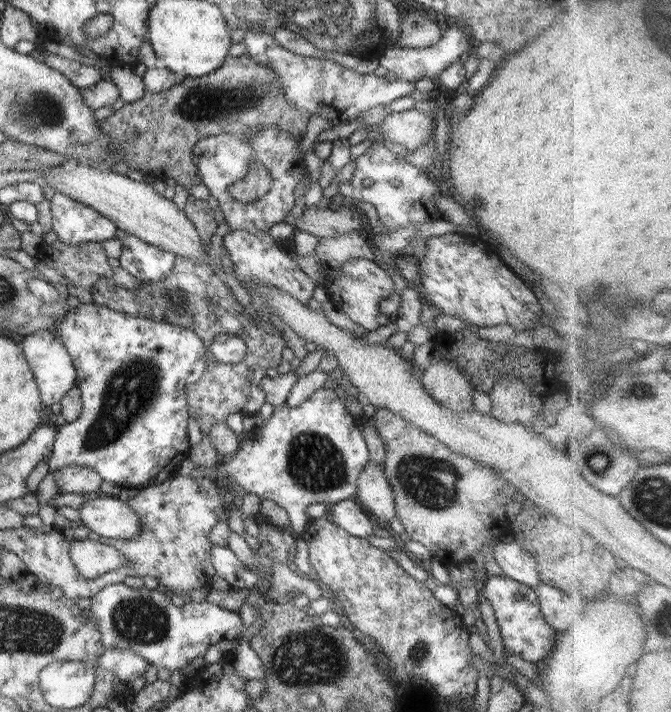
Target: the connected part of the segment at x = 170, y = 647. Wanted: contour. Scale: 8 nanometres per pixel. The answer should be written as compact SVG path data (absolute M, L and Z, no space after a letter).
M124 583L106 586L92 599L92 620L97 622L99 638L105 648L131 650L158 670L180 671L196 657L204 656L212 644L235 640L245 630L237 612L220 608L211 602L178 601L145 586L132 589Z

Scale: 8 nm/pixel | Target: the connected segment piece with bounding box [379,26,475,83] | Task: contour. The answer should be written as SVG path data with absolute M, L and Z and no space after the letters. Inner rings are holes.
M452 26L452 28L446 28L442 40L439 40L434 46L428 48L387 48L384 54L379 58L379 66L384 66L389 71L389 76L396 77L396 79L405 80L414 83L416 80L423 76L428 76L435 80L437 76L453 63L458 63L460 56L471 50L475 43L472 36L466 28L458 28L458 26Z

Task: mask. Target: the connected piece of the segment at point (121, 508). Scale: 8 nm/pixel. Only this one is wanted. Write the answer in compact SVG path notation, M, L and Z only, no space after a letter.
M93 495L79 508L77 524L109 539L131 539L139 535L141 520L127 501L118 496Z

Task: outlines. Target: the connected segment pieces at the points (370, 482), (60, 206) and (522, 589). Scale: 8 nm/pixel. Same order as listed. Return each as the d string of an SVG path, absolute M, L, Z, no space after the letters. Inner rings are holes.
M368 462L359 474L355 497L358 496L362 506L374 514L378 525L388 528L396 509L392 487L383 471L383 464Z
M60 192L51 199L51 213L52 231L64 244L101 243L114 238L118 230L110 219Z
M489 574L480 579L478 588L480 597L486 598L494 609L505 650L521 656L528 662L540 665L540 662L549 656L557 631L543 619L535 589L506 575Z

